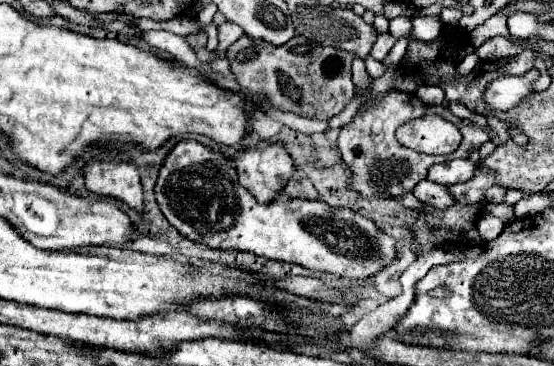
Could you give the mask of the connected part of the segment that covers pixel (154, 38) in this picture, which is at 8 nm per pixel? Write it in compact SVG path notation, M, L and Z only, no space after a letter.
M150 30L150 32L142 32L140 38L146 40L146 42L148 42L150 46L154 46L154 48L160 48L160 50L170 52L172 56L184 60L186 64L190 64L190 66L194 66L194 68L198 68L198 70L204 70L204 62L198 60L196 52L190 48L190 44L186 42L184 36L176 36L176 34L172 34L172 32L164 32L164 30L162 30L162 32Z

